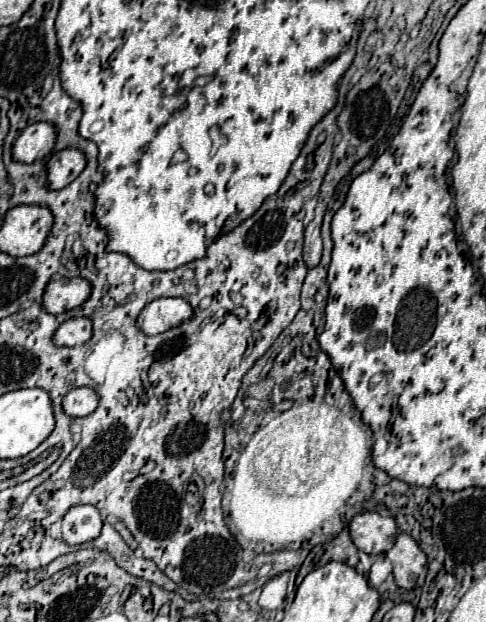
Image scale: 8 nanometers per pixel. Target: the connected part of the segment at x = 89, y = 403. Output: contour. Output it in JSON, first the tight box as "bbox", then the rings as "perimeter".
{"bbox":[62,388,100,418],"perimeter":[[[74,388],[66,394],[62,406],[64,406],[64,412],[72,418],[82,418],[82,416],[88,416],[96,410],[100,398],[98,394],[92,390],[92,388]]]}

